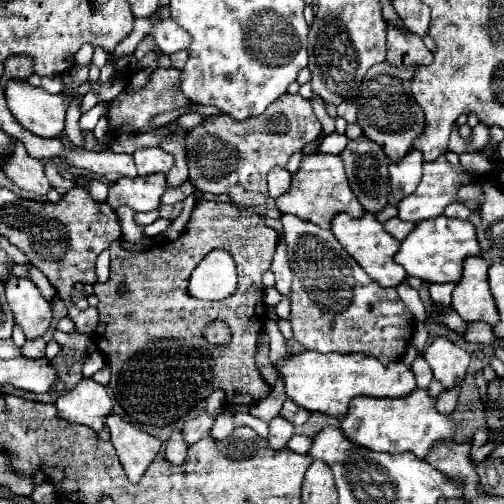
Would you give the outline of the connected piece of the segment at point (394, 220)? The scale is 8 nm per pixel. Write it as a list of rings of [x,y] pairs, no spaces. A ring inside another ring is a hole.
[[[391,217],[389,221],[383,223],[383,227],[385,227],[387,233],[391,233],[395,239],[401,241],[401,239],[415,227],[415,223],[405,223],[405,221],[401,221],[399,217]]]

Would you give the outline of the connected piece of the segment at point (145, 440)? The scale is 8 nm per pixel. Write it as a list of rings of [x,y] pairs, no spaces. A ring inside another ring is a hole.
[[[109,415],[105,423],[111,433],[111,443],[129,481],[137,483],[145,473],[147,465],[159,453],[161,441],[157,437],[151,437],[149,433],[139,431],[131,423],[123,421],[119,415]]]

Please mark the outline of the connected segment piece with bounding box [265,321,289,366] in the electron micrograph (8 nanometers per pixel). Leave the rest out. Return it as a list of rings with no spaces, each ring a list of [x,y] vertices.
[[[267,321],[267,323],[265,323],[265,331],[267,331],[267,335],[269,335],[270,339],[269,358],[271,364],[275,366],[275,362],[283,359],[285,355],[289,355],[289,351],[287,351],[287,345],[285,345],[285,339],[283,339],[281,331],[277,329],[277,323],[275,323],[275,321]]]

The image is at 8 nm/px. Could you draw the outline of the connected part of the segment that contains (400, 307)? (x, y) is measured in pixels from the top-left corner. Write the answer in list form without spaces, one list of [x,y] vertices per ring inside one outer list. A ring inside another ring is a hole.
[[[283,213],[279,219],[293,269],[293,287],[289,293],[293,339],[305,349],[319,353],[365,353],[383,365],[401,361],[403,349],[409,347],[413,337],[415,317],[397,295],[397,289],[375,283],[329,229],[321,229],[295,215]]]

